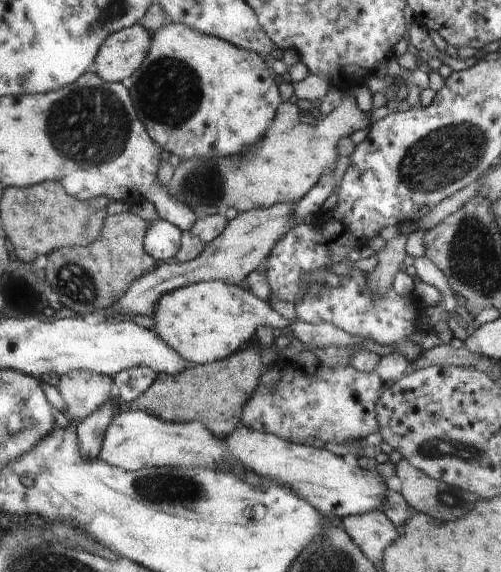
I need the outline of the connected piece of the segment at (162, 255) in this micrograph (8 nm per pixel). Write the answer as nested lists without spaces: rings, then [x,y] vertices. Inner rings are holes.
[[[169,220],[152,223],[146,239],[147,251],[161,263],[176,261],[182,250],[183,236],[183,229]]]

